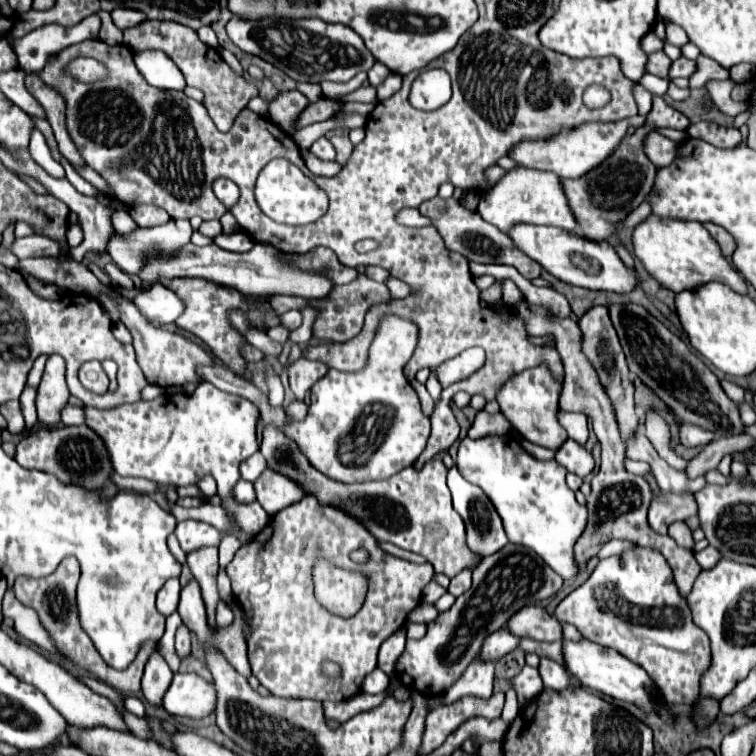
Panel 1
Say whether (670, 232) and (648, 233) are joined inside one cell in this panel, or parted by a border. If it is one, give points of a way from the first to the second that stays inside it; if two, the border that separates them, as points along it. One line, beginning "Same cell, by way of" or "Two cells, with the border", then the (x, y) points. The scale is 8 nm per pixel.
Same cell, by way of (653, 242)

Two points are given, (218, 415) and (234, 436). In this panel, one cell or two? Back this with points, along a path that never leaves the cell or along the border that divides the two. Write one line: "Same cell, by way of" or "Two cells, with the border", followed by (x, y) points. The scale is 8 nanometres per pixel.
Same cell, by way of (228, 424)

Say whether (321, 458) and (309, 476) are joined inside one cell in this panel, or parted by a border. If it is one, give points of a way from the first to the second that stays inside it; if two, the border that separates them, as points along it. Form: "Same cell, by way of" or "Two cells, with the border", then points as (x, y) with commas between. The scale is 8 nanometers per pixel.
Two cells, with the border (297, 446), (300, 452), (308, 459), (308, 462), (311, 462), (312, 466), (316, 467), (316, 470), (319, 470), (324, 476), (339, 482)

